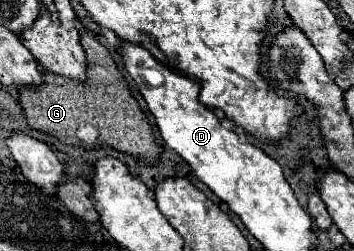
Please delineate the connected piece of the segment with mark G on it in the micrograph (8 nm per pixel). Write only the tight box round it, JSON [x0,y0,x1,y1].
[20,28,162,164]

